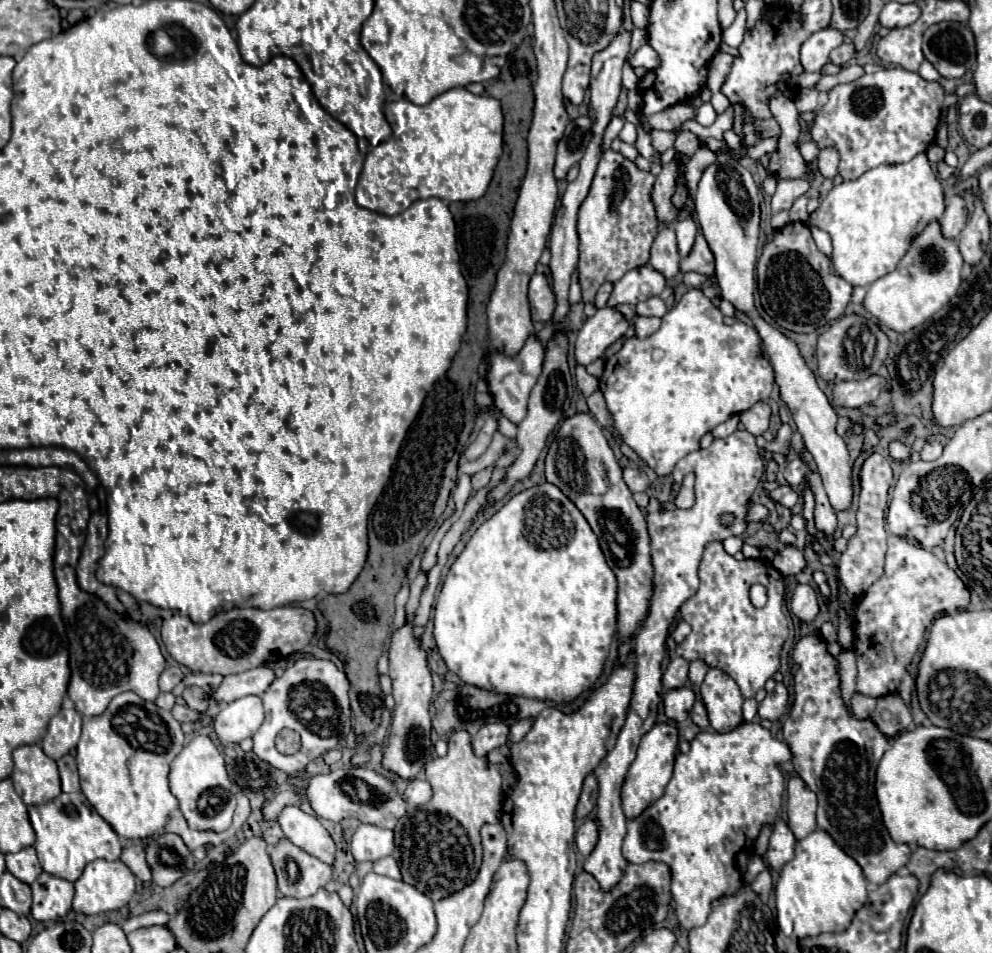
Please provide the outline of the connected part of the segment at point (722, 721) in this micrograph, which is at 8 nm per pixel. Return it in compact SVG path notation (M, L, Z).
M711 668L701 684L701 698L709 714L711 728L719 734L735 730L743 722L743 696L731 676Z

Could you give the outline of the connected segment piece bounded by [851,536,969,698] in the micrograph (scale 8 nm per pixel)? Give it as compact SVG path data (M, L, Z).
M889 536L883 576L869 586L851 606L857 658L855 692L871 698L899 692L907 666L917 654L927 628L945 610L965 610L969 606L969 590L961 578L931 552L913 546L899 536Z

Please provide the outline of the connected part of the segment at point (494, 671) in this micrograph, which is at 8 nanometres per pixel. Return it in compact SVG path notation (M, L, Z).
M545 482L515 494L475 530L443 582L433 622L441 658L465 684L497 694L569 704L603 672L617 630L617 580L583 514L559 488Z

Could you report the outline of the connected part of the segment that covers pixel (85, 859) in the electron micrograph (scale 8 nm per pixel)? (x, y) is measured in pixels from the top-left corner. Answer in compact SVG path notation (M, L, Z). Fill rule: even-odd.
M77 792L69 794L69 804L65 806L59 798L51 800L47 804L31 806L29 808L29 820L33 824L33 830L37 834L35 850L39 856L39 862L45 872L51 872L53 876L65 878L75 882L83 868L97 858L103 860L119 860L121 844L115 830L95 812L95 808L87 802L87 798Z

